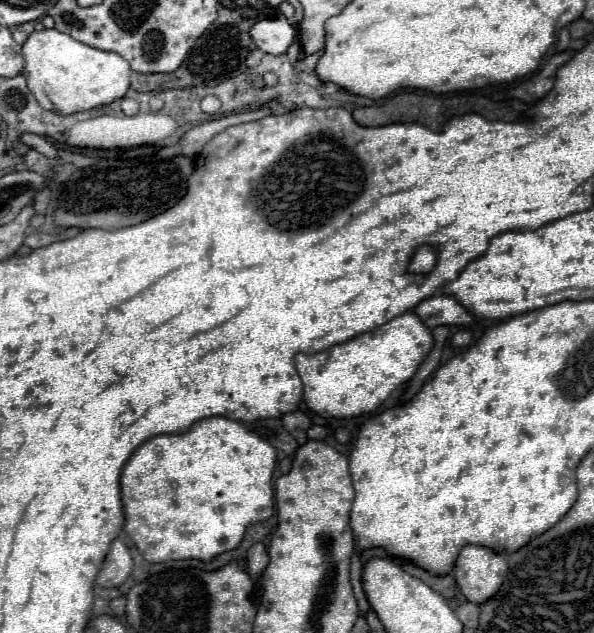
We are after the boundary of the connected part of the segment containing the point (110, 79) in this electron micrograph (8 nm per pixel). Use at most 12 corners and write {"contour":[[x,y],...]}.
{"contour":[[54,28],[22,46],[28,88],[62,116],[128,92],[120,54]]}

